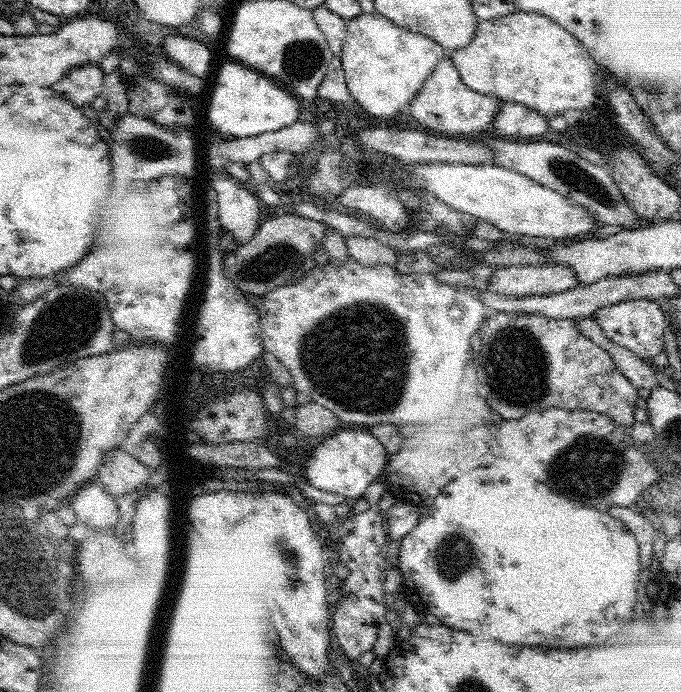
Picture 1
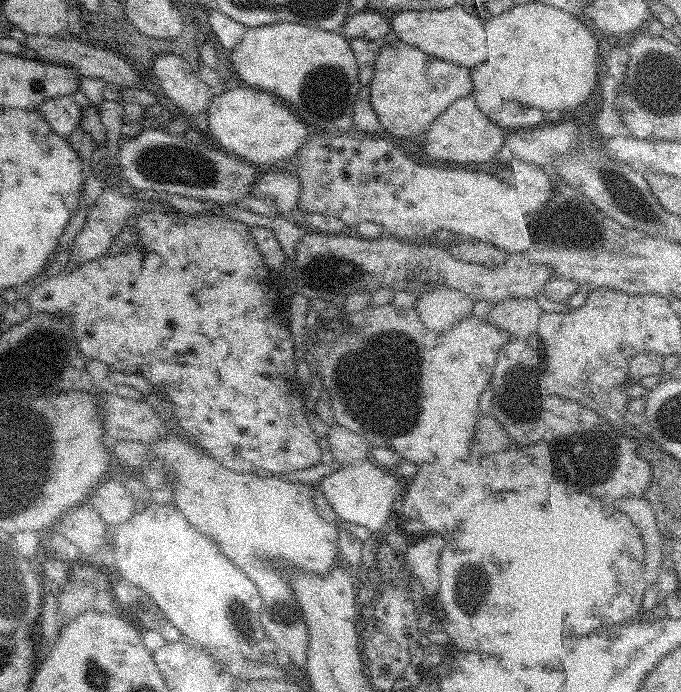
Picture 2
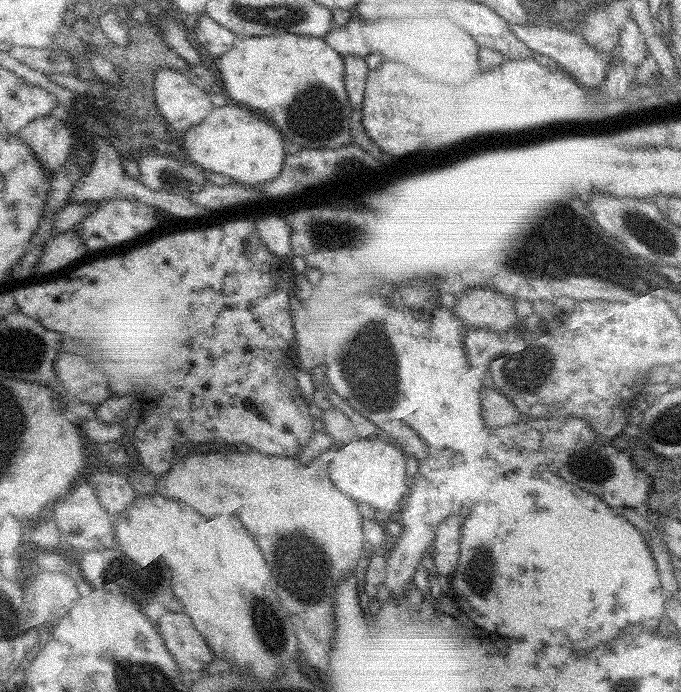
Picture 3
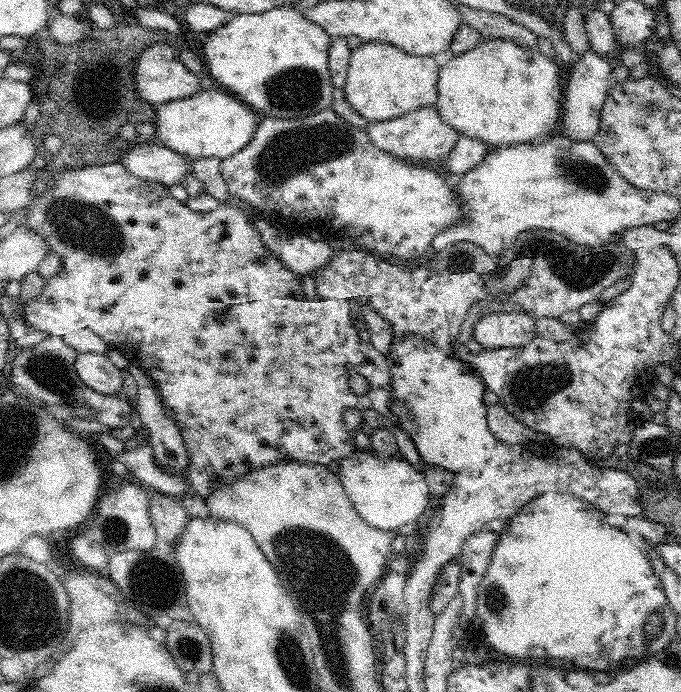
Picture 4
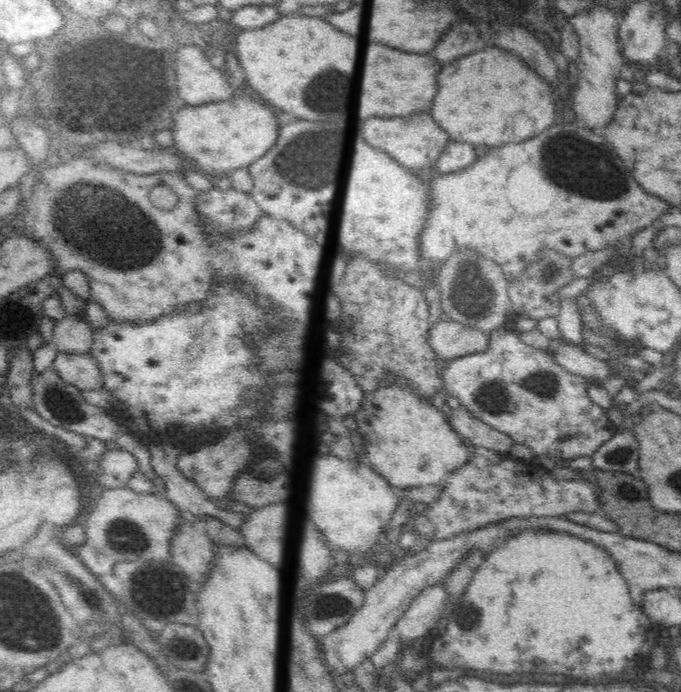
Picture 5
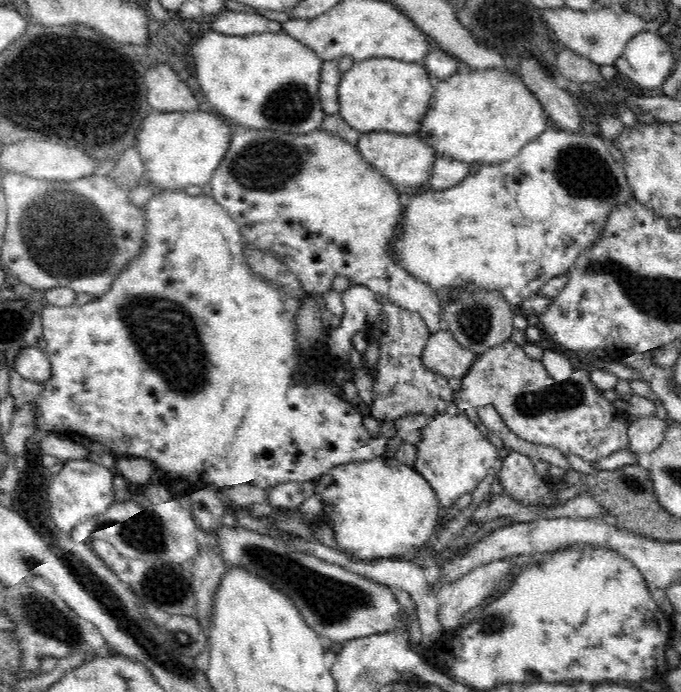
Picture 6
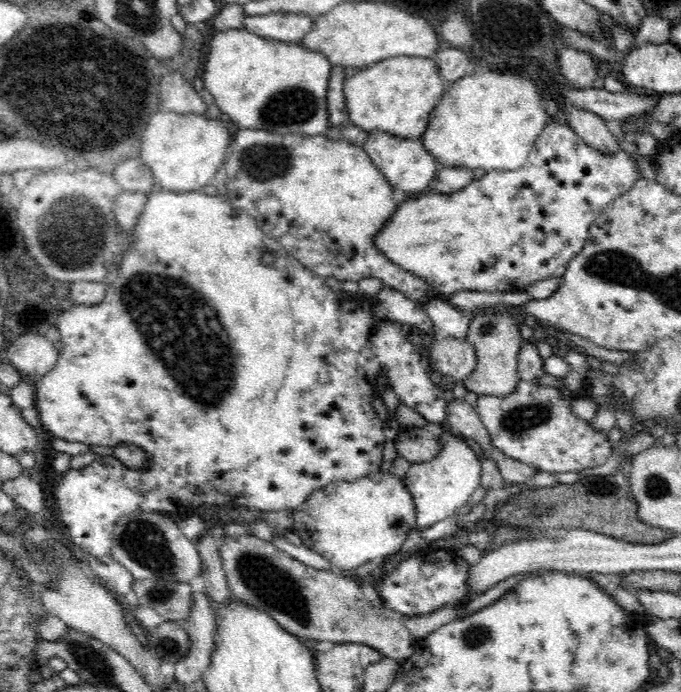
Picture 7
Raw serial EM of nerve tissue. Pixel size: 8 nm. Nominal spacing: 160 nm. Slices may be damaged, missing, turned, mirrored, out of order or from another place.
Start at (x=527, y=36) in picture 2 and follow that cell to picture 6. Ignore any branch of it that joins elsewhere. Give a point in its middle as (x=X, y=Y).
(x=481, y=117)

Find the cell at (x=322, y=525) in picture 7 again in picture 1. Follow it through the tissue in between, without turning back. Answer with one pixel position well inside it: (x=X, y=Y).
(x=349, y=461)

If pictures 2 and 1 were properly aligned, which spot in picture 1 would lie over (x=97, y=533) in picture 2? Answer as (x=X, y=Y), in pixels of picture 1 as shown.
(x=124, y=520)

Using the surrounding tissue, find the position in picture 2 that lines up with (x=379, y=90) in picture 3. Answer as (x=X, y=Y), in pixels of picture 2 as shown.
(x=385, y=75)

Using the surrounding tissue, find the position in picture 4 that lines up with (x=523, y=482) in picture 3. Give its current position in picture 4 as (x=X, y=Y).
(x=533, y=493)

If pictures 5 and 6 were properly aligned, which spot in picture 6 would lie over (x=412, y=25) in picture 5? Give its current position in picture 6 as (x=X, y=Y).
(x=412, y=33)

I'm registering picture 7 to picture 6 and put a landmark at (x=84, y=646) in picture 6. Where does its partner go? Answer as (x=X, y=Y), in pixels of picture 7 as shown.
(x=70, y=652)

